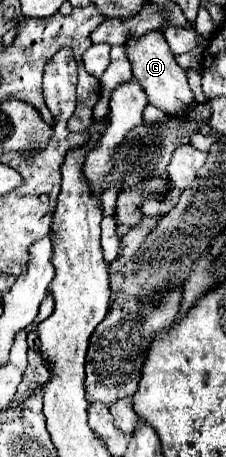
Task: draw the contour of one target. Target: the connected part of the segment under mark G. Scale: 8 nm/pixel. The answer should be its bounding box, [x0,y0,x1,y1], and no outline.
[124,32,194,116]

